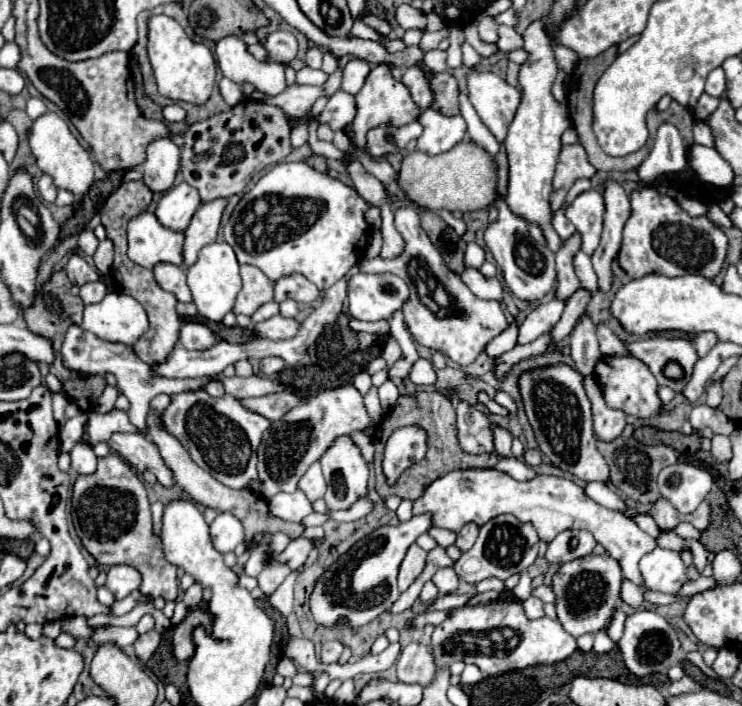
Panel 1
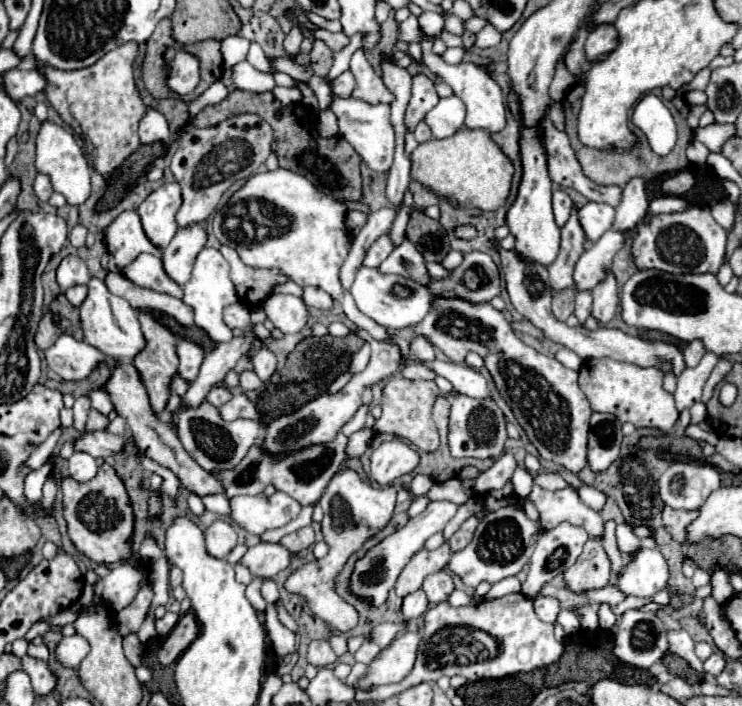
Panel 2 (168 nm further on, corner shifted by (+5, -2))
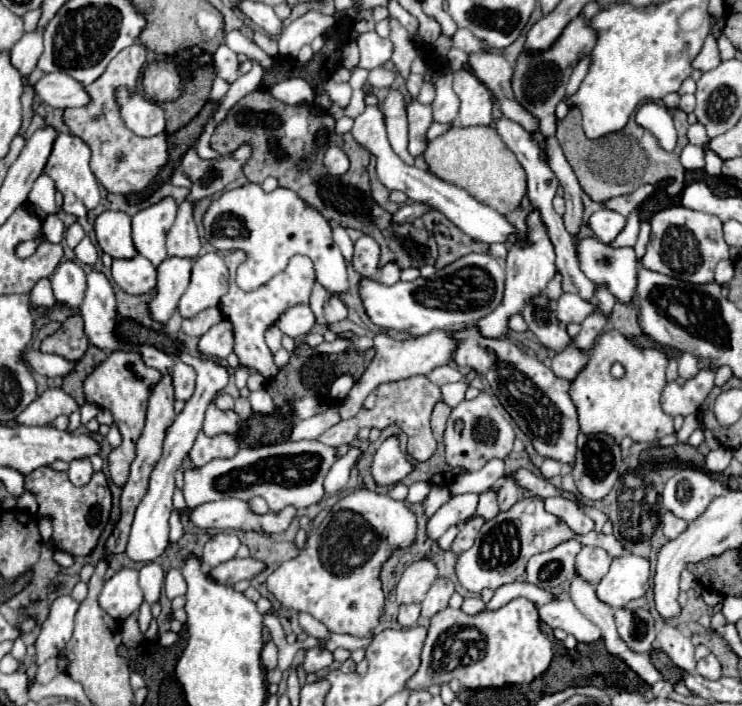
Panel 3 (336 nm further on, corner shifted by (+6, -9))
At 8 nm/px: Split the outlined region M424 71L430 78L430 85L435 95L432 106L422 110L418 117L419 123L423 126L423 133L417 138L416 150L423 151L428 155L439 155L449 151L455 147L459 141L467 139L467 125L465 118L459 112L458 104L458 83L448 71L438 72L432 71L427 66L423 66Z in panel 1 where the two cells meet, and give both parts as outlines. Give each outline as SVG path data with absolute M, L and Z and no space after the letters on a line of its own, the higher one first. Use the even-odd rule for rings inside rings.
M423 66L424 71L430 78L430 85L435 95L432 107L436 107L443 115L457 115L459 112L458 104L458 83L448 71L432 71L427 66Z
M429 106L418 117L423 133L417 138L416 150L428 155L439 155L467 139L467 125L461 113L443 115L436 107Z

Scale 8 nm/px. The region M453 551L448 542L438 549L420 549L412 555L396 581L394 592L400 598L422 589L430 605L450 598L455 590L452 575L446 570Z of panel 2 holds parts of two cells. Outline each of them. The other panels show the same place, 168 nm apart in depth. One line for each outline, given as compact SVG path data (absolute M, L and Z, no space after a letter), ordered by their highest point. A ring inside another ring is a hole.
M444 542L438 549L423 548L414 553L397 578L394 588L395 595L403 599L409 593L421 589L428 575L447 568L452 553L448 542Z
M446 569L431 573L424 579L421 589L426 592L430 605L447 601L450 598L455 590L452 581L452 575Z

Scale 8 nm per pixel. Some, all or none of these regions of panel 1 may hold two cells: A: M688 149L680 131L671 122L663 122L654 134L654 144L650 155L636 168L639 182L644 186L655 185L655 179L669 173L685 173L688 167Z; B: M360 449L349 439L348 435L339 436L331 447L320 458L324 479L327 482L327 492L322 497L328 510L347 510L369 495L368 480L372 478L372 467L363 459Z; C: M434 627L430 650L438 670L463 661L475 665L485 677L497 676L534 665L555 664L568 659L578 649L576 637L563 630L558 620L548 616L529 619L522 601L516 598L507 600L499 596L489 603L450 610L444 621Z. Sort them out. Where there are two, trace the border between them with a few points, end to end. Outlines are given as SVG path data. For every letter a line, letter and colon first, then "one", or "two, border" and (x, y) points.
A: one
B: one
C: one

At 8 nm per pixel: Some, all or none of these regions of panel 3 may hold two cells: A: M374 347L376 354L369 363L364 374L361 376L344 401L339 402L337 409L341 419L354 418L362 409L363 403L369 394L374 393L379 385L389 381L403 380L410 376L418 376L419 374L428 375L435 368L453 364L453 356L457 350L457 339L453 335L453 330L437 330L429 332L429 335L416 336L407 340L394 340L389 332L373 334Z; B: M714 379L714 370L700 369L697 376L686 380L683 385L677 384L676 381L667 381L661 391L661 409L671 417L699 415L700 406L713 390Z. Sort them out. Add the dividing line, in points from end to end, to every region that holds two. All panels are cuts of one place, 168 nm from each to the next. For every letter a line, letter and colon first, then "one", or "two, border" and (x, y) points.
A: one
B: one

